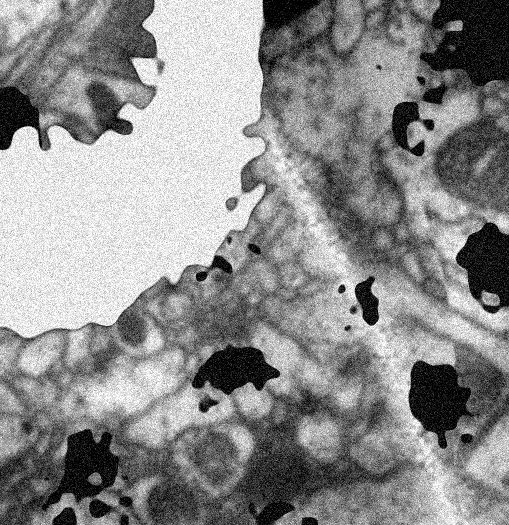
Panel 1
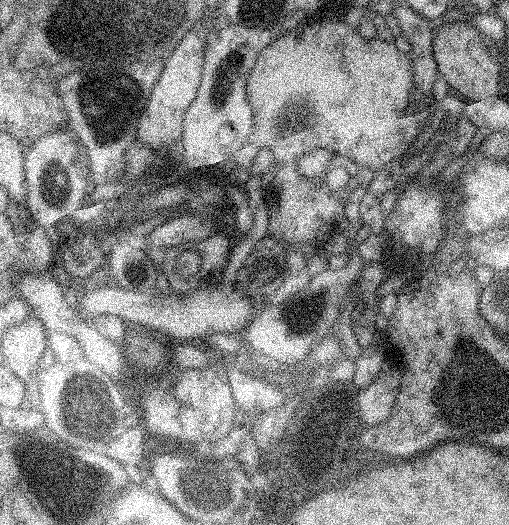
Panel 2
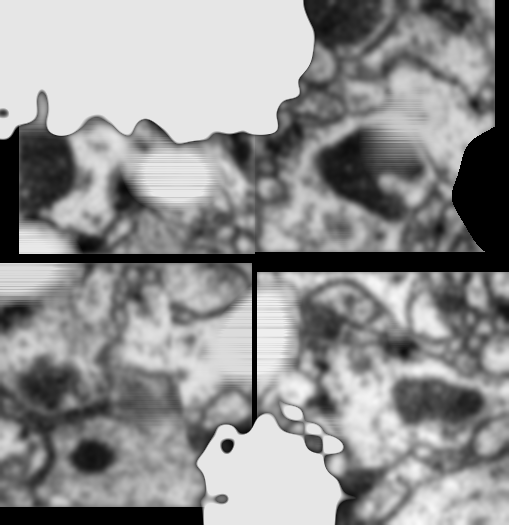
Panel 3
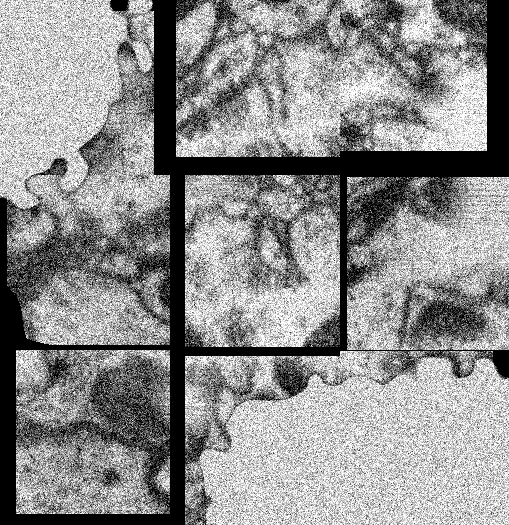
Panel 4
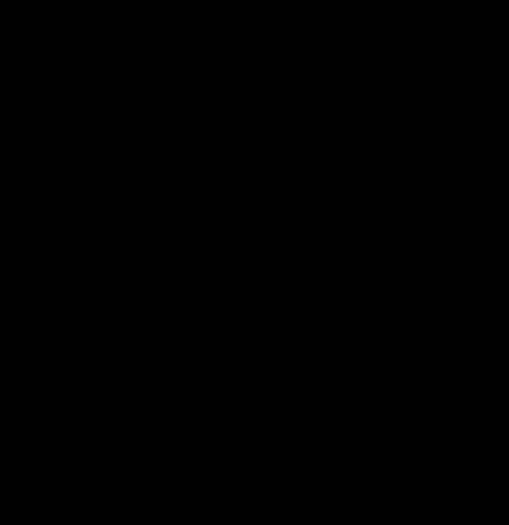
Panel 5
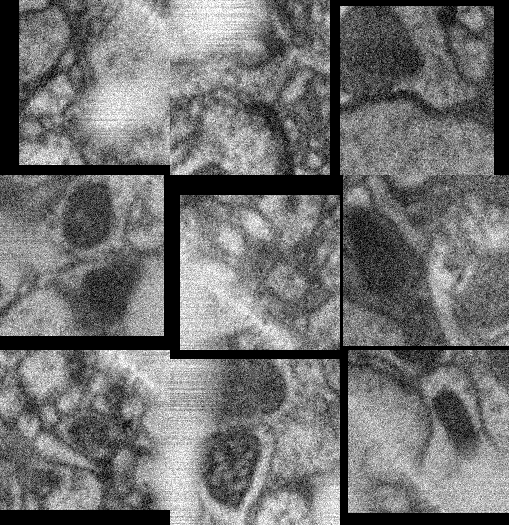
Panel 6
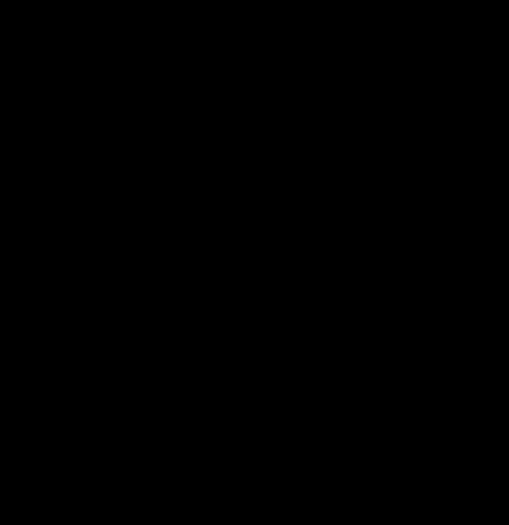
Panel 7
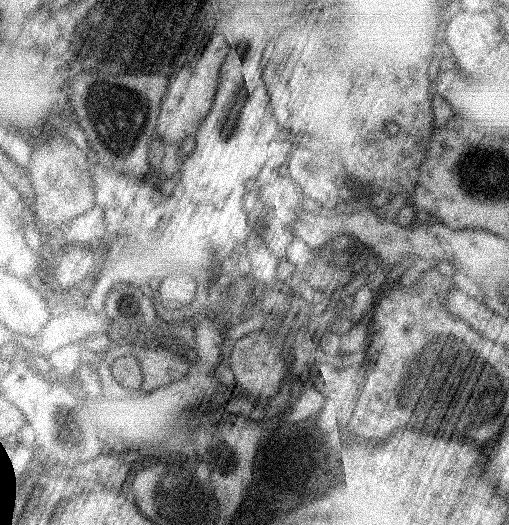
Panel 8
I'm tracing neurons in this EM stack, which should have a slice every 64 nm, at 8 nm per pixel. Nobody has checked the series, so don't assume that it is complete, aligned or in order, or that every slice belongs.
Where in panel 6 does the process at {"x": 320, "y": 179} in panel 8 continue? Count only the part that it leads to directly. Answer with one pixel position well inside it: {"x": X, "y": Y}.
{"x": 3, "y": 362}

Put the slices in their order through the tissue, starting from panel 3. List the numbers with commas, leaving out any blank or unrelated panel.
3, 4, 1, 8, 6, 2

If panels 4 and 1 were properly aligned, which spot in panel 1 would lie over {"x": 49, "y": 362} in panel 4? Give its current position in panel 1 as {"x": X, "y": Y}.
{"x": 369, "y": 402}

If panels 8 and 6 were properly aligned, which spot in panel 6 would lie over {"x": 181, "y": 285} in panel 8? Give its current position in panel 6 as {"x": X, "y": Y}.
{"x": 155, "y": 421}

